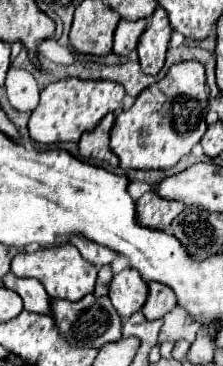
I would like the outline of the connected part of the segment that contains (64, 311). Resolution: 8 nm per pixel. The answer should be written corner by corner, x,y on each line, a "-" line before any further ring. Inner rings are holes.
86,295
80,301
66,301
66,299
50,299
50,317
58,327
60,335
74,347
94,347
100,349
108,341
116,341
122,337
122,319
118,317
116,309
108,297
94,297

